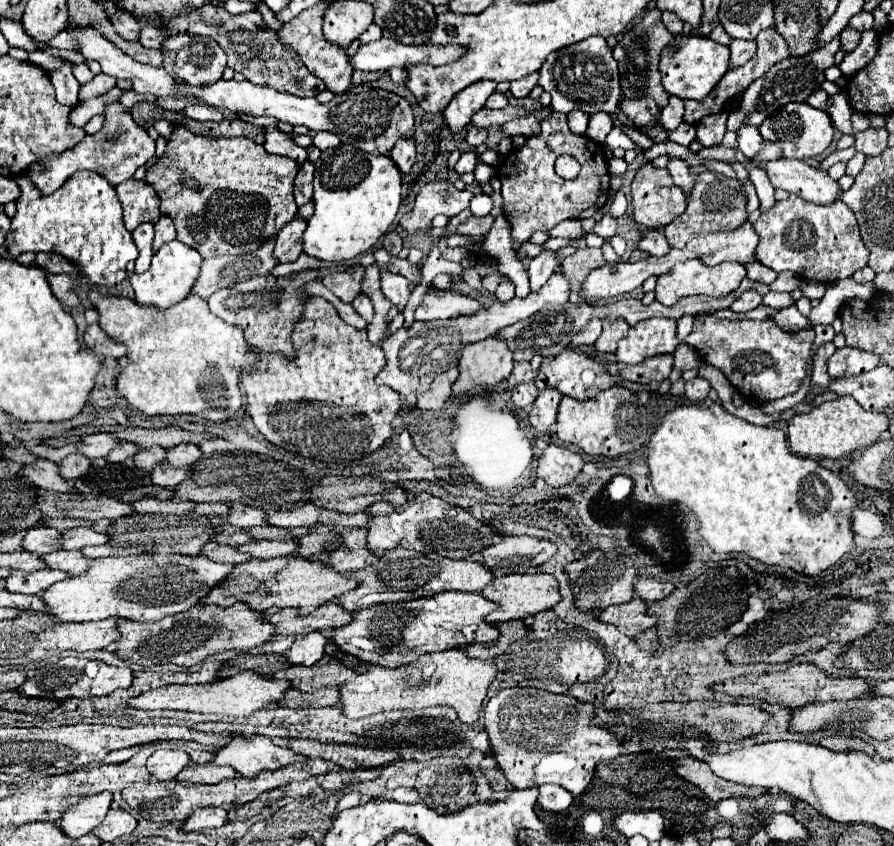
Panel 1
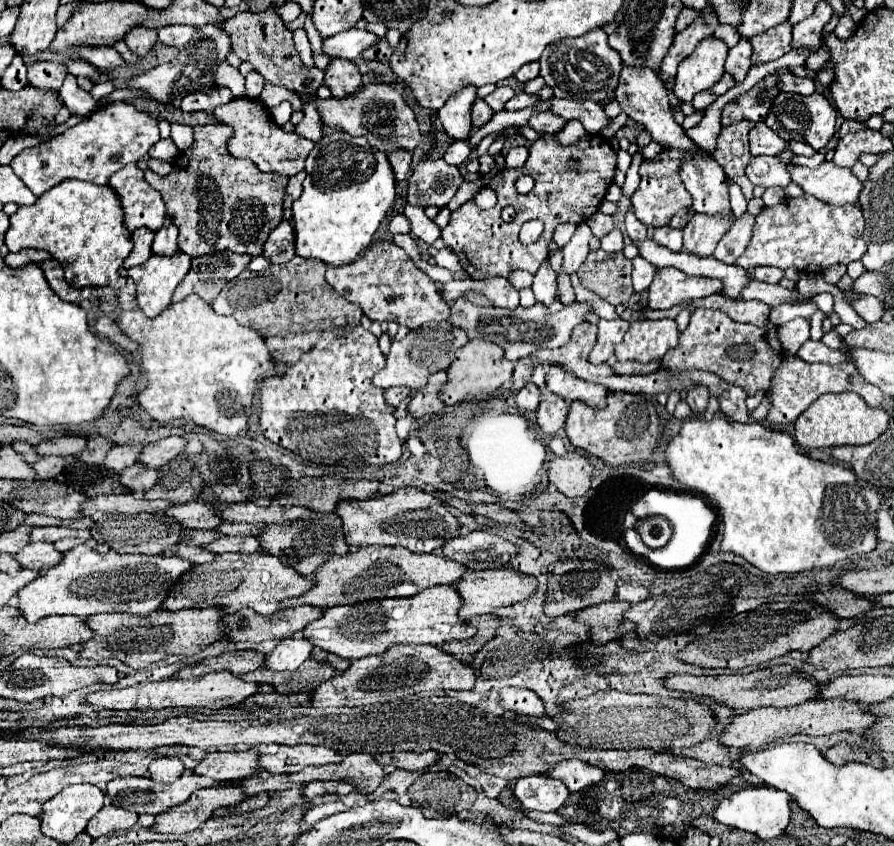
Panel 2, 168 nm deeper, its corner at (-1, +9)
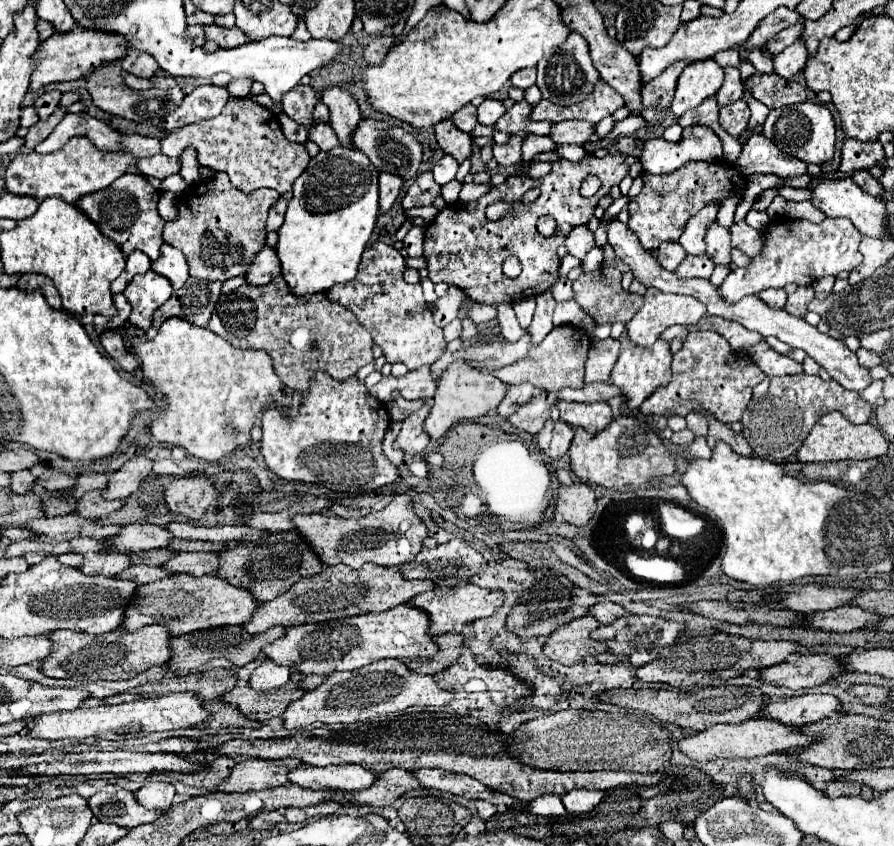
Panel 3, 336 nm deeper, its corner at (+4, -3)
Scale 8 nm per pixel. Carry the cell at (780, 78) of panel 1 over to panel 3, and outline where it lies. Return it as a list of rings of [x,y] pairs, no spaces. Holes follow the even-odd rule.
[[[737,100],[729,106],[721,106],[721,110],[719,110],[719,124],[733,138],[739,136],[739,132],[743,132],[747,128],[747,120],[749,120],[749,108],[745,108],[743,100]]]

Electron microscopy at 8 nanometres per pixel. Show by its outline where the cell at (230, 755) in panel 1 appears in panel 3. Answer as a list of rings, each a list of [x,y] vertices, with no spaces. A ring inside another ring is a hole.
[[[337,764],[337,766],[299,766],[291,772],[287,772],[287,778],[291,784],[311,788],[311,790],[327,790],[327,788],[339,788],[339,790],[363,790],[375,782],[375,774],[355,766],[355,764]]]

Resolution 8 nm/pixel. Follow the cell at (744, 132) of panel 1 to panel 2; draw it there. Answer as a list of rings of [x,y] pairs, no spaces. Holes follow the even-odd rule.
[[[758,122],[750,132],[750,154],[752,156],[778,156],[780,152],[788,150],[788,142],[776,136],[764,122]]]

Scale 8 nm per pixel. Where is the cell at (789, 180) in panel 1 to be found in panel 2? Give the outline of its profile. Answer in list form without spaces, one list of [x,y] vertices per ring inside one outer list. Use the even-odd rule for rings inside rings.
[[[822,162],[816,170],[790,164],[790,176],[806,194],[834,206],[858,204],[858,194],[864,186],[850,168],[840,168],[834,162]]]

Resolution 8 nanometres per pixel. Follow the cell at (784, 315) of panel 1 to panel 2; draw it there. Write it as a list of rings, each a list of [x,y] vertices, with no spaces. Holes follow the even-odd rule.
[[[794,318],[778,326],[780,344],[786,354],[796,354],[798,348],[810,338],[810,322],[806,318]]]

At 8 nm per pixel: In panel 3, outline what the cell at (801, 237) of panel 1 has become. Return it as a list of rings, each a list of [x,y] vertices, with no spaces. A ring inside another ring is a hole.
[[[823,218],[817,224],[809,220],[773,220],[765,232],[761,254],[749,258],[747,268],[733,268],[719,286],[719,294],[723,294],[723,298],[727,298],[729,302],[735,302],[747,294],[759,294],[763,288],[783,288],[789,282],[807,286],[823,276],[837,276],[839,272],[851,272],[863,262],[863,256],[857,248],[859,240],[861,240],[861,232],[851,224],[851,220],[843,220],[843,218]]]

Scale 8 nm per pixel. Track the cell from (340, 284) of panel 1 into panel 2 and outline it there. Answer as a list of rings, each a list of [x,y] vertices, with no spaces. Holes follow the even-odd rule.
[[[376,240],[348,266],[328,268],[326,282],[346,300],[362,306],[372,322],[398,322],[408,330],[418,330],[428,322],[448,320],[448,306],[434,288],[434,282],[420,270],[405,251],[388,240]]]

